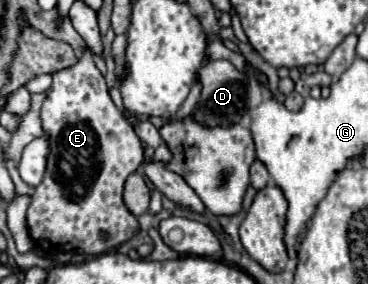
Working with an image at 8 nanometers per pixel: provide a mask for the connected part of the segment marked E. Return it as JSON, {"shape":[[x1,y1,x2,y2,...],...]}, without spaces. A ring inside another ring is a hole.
{"shape":[[88,49,74,67,58,71,52,77,54,83,44,99,40,113,44,133,50,135,50,155,46,175,36,187,32,203,28,207,30,237,40,249,48,251,48,255,82,249,86,255,92,257,114,251,118,245,130,241,138,231,138,219,126,209,122,201,122,191,128,175,142,165,142,143,134,127,112,103,104,75,96,69]]}

